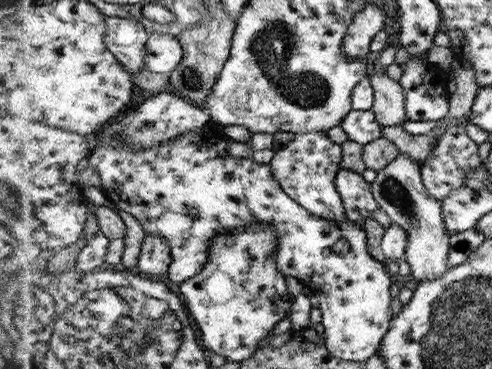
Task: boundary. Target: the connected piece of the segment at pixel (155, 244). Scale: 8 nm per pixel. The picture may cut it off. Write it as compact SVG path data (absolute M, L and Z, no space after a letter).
M147 234L144 240L143 252L137 271L143 275L169 275L171 265L174 263L173 249L166 243L165 237Z

